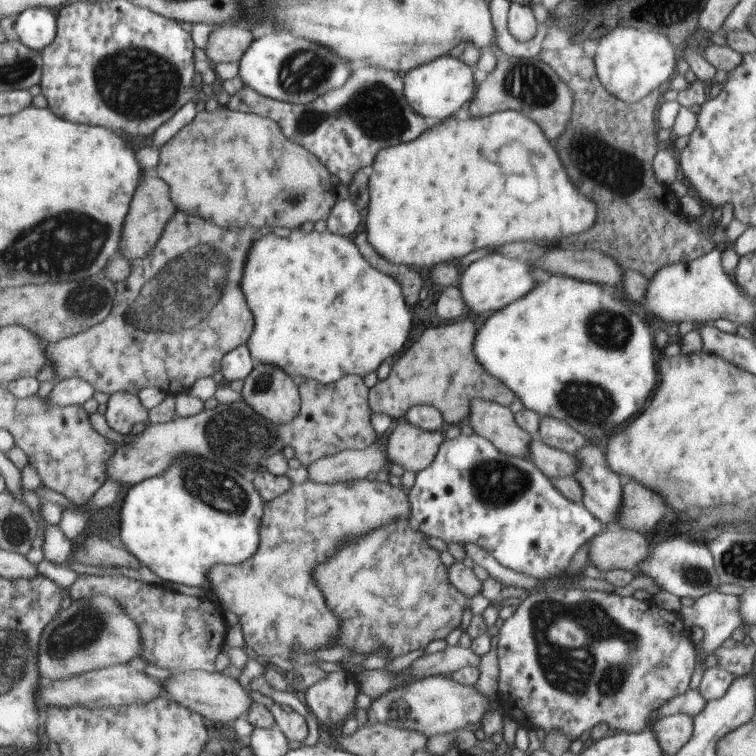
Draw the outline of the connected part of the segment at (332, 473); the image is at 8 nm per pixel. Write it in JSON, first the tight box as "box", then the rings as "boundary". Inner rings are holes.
{"box":[308,445,390,484],"boundary":[[[375,445],[363,450],[347,449],[339,454],[322,458],[308,466],[308,480],[314,483],[327,484],[358,482],[360,479],[367,479],[371,473],[377,474],[385,470],[387,462],[390,462],[387,452]]]}

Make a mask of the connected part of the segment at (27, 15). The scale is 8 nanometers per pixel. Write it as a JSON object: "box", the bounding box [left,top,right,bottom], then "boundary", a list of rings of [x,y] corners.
{"box":[16,7,57,51],"boundary":[[[31,7],[16,20],[16,32],[24,45],[36,51],[48,47],[57,34],[56,11],[47,7]]]}

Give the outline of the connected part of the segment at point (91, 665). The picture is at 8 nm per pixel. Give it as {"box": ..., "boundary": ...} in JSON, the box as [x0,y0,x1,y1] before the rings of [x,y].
{"box":[39,595,143,681],"boundary":[[[95,595],[73,601],[45,628],[40,642],[39,672],[54,681],[124,665],[143,650],[141,626],[114,597]]]}

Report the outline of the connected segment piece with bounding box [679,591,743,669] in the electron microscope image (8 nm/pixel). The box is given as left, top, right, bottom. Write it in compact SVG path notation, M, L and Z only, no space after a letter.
M711 591L696 599L693 606L682 607L679 614L684 624L695 624L704 632L704 638L699 644L702 669L707 657L721 649L734 630L743 627L739 614L739 596L718 591Z

